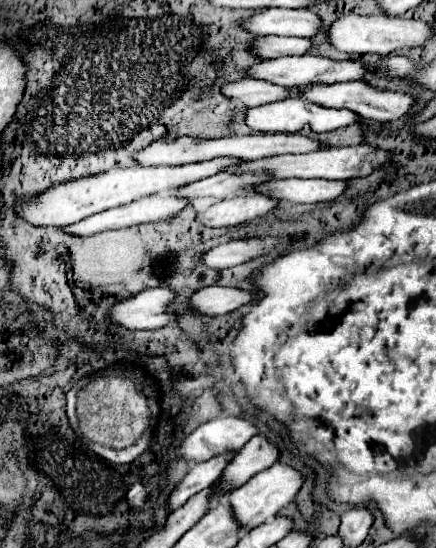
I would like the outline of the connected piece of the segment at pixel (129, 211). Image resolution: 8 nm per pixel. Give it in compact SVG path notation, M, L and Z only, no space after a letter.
M148 195L148 197L140 197L138 201L130 201L126 205L104 209L100 213L94 213L92 217L86 217L78 223L60 229L68 235L86 237L106 229L124 229L130 225L162 221L166 217L174 217L174 213L178 213L178 209L184 209L186 205L188 201L178 201L178 197Z

